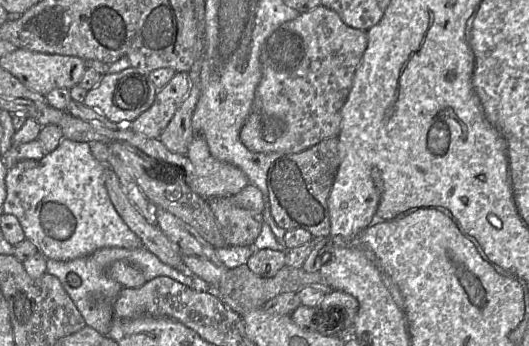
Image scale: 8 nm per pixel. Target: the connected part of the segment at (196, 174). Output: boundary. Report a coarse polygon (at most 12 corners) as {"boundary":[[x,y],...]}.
{"boundary":[[194,134],[183,180],[204,199],[249,184],[241,169],[211,155]]}

